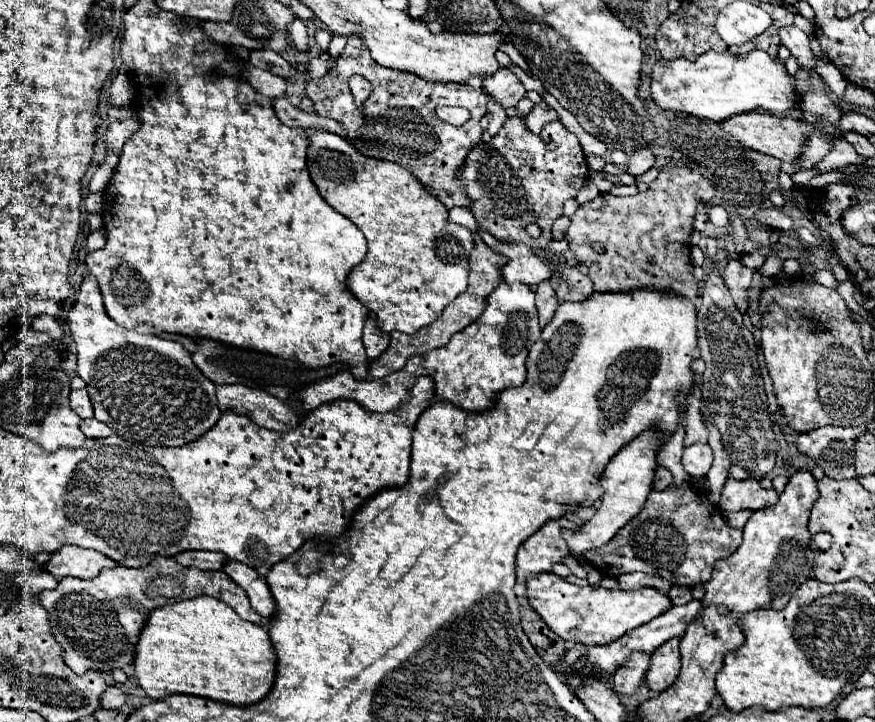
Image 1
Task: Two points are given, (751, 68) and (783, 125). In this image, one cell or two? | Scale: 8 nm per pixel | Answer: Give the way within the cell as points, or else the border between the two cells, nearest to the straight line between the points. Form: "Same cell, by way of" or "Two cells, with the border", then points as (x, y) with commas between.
Two cells, with the border (717, 123), (723, 122), (726, 118), (757, 109), (769, 110), (769, 113), (781, 115), (794, 114)

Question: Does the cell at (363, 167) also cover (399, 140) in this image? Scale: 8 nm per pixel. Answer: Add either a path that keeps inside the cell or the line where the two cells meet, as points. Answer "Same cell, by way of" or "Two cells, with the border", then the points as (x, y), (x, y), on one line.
Two cells, with the border (347, 139), (360, 154), (366, 155), (368, 158), (374, 158), (374, 160), (395, 162), (408, 170), (434, 198), (441, 202), (441, 205), (445, 206)

